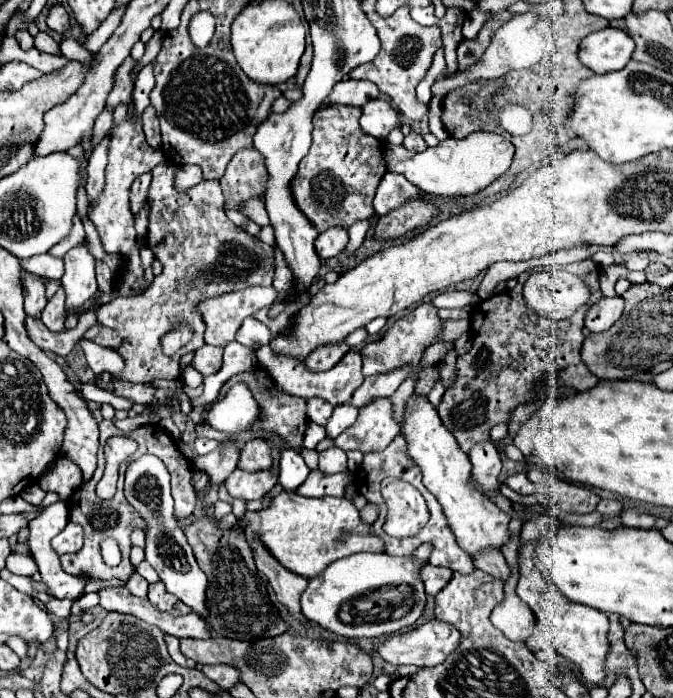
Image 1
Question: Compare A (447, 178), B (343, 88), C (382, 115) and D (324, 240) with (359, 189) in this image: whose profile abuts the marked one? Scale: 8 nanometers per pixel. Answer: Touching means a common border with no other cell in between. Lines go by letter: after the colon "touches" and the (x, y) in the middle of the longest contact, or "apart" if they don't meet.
A: touches (385, 158)
B: touches (343, 105)
C: touches (366, 132)
D: touches (333, 227)

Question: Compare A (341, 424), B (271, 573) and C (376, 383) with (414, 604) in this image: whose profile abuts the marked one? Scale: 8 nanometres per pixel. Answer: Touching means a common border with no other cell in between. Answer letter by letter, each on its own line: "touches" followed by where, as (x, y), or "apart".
A: apart
B: touches (299, 602)
C: apart

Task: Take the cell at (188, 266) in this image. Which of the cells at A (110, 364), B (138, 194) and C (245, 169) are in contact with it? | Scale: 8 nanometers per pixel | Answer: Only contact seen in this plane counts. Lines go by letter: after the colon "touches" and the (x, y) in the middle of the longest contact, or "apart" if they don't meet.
A: touches (116, 352)
B: touches (149, 188)
C: touches (221, 195)

